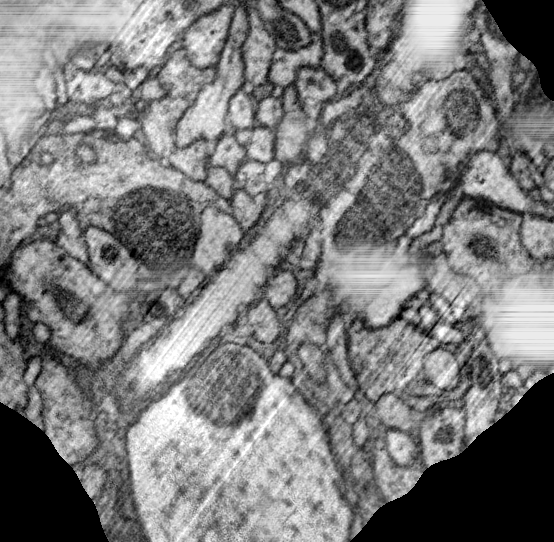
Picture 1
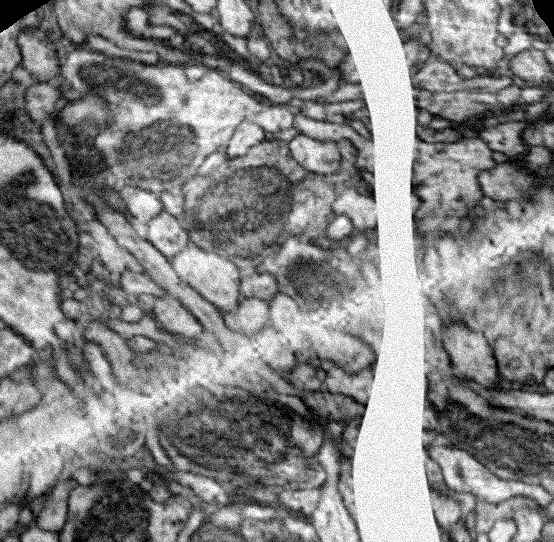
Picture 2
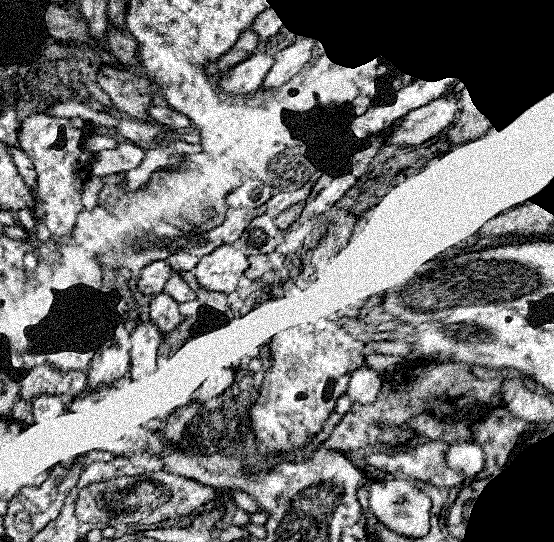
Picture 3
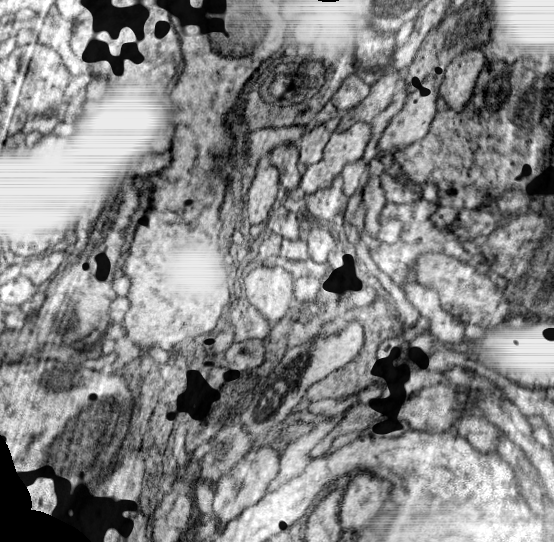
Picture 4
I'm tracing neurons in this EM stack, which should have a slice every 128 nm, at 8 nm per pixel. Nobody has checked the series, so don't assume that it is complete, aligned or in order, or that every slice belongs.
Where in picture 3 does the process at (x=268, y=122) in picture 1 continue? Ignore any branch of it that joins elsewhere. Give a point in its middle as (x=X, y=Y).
(x=111, y=363)

